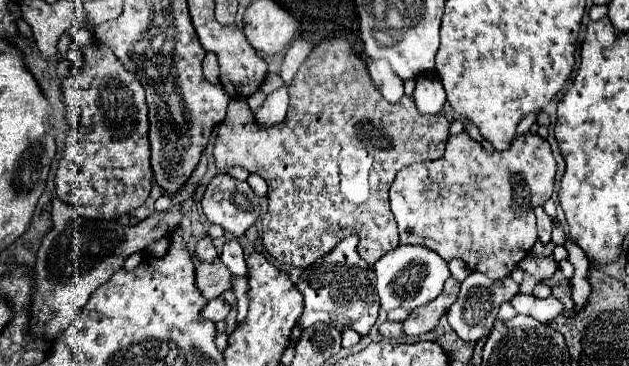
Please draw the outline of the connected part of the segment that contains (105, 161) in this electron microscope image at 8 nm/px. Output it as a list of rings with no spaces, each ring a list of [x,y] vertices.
[[[98,43],[90,45],[84,51],[84,67],[71,69],[64,81],[64,103],[66,113],[78,113],[78,125],[72,123],[72,131],[66,137],[66,149],[62,159],[58,161],[58,171],[54,177],[56,195],[62,201],[68,201],[76,207],[76,211],[86,219],[106,219],[116,221],[120,215],[126,215],[138,209],[146,197],[150,195],[150,187],[154,183],[154,171],[150,171],[150,143],[148,143],[148,107],[144,101],[144,89],[138,79],[128,73],[118,57]]]

